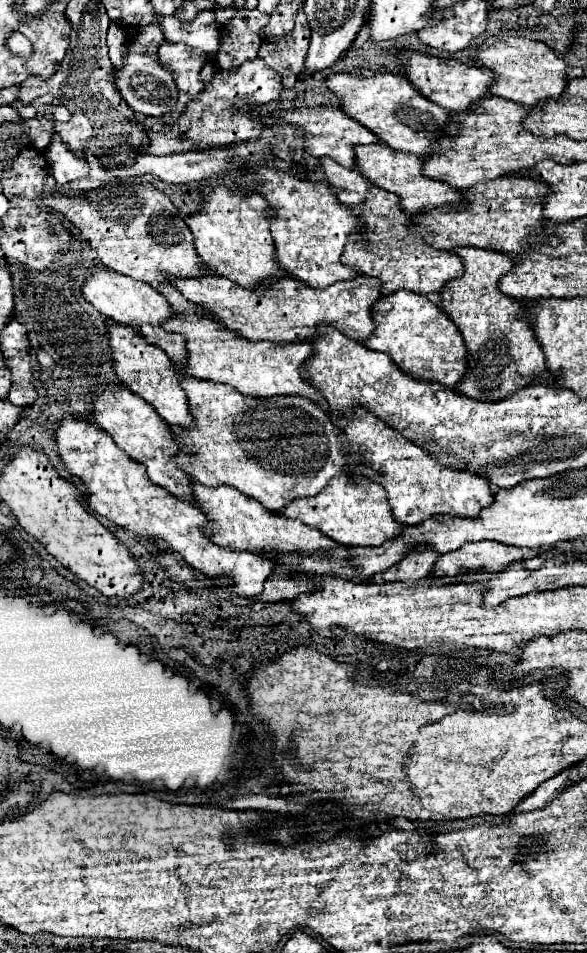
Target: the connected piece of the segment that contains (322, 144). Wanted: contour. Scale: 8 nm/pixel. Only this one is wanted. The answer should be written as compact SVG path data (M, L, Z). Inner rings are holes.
M321 105L321 107L301 107L301 109L291 109L291 111L281 111L279 117L287 121L289 125L295 125L301 129L303 139L305 139L305 151L313 157L331 157L333 161L341 163L343 167L355 169L355 157L353 157L353 147L359 143L375 143L377 137L367 131L363 125L347 117L339 107L333 105Z

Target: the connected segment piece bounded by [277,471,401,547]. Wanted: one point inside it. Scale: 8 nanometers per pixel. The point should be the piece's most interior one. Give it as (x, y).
(353, 511)

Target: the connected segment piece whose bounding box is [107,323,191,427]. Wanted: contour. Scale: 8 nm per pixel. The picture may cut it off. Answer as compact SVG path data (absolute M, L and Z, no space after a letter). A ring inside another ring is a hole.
M119 323L107 325L107 339L111 345L111 363L117 377L135 395L145 399L169 425L175 427L191 425L191 413L187 407L185 391L179 387L179 373L173 369L171 359L165 355L165 351L147 345L141 335L133 335L127 325L119 325Z

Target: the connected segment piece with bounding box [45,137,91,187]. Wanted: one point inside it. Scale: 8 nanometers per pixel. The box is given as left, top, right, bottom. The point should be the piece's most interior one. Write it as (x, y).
(66, 166)

